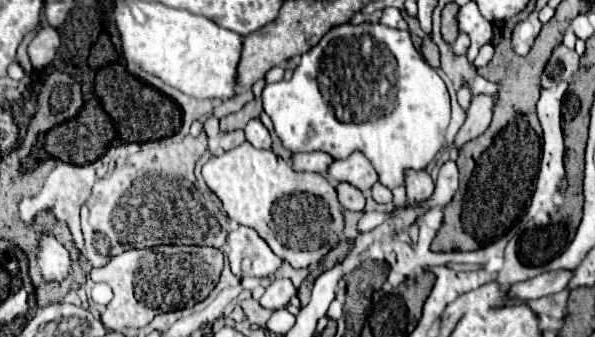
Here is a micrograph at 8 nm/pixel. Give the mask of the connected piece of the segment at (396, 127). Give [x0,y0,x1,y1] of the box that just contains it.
[261,22,451,188]

